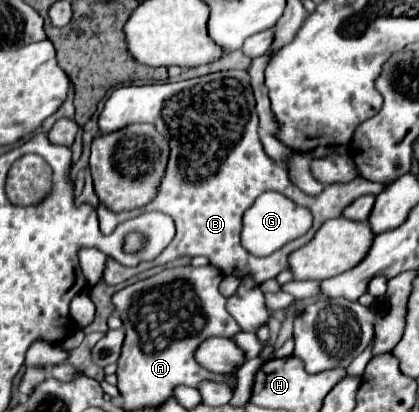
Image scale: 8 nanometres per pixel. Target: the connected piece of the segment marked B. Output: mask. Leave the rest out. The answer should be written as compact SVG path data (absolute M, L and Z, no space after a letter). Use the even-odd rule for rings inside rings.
M226 70L174 84L116 88L100 114L100 132L114 132L132 122L152 122L158 132L170 140L170 164L158 188L158 196L140 212L158 210L172 216L176 222L176 238L158 258L146 262L146 268L124 268L110 258L104 276L106 284L120 284L148 268L164 266L184 256L206 256L212 266L222 270L224 276L244 278L250 274L256 284L262 284L276 278L282 270L288 270L288 256L308 244L320 224L330 218L340 218L344 212L342 208L350 206L356 198L382 192L382 184L354 178L350 184L326 186L316 198L302 194L300 188L290 182L288 170L268 158L262 148L258 138L256 100L250 86L250 74L246 70ZM268 190L280 192L300 206L308 206L314 214L314 224L312 230L298 240L284 244L278 252L266 258L256 258L240 244L242 214L262 192Z

